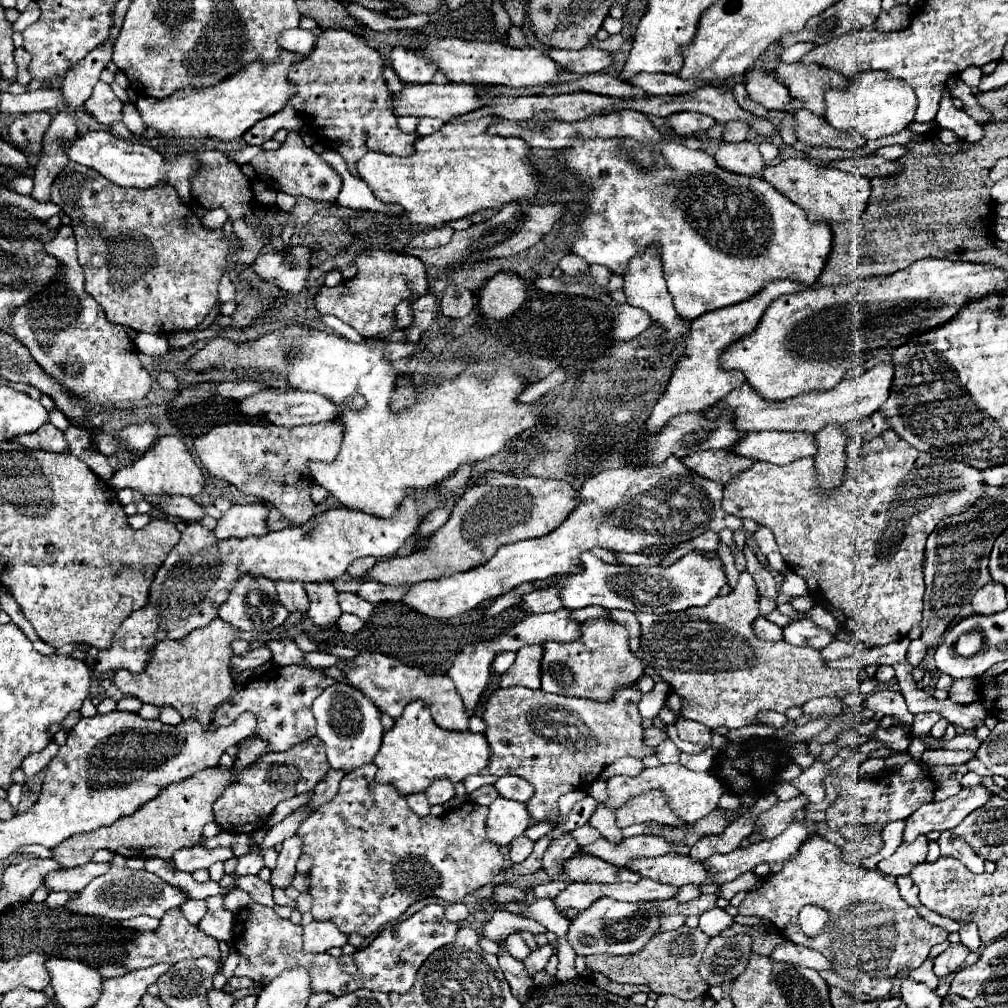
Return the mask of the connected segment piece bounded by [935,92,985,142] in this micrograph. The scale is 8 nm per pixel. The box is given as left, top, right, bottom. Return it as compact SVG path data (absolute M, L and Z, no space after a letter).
M943 92L941 108L939 108L935 120L939 126L953 130L965 142L979 142L985 136L983 126L979 126L971 116L967 116L965 110L957 110L953 106L949 92Z

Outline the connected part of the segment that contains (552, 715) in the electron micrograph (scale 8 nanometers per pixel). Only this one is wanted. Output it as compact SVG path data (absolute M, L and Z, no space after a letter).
M521 686L499 688L491 694L485 704L483 720L487 722L487 738L491 748L489 758L489 772L495 776L521 776L533 784L535 796L527 802L527 810L535 820L549 820L557 814L557 798L571 790L583 790L589 782L593 782L607 764L621 756L631 758L645 758L653 756L655 750L643 744L643 728L641 728L641 714L637 710L639 704L639 690L635 686L621 688L615 692L611 702L591 702L585 698L567 698L557 694L545 694L543 690L529 690Z

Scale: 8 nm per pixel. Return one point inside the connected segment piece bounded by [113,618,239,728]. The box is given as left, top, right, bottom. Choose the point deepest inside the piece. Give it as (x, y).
(194, 678)

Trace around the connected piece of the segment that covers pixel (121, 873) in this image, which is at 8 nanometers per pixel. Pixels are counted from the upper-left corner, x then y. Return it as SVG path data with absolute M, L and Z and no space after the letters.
M115 854L111 872L107 872L107 876L95 878L83 892L79 892L79 896L75 900L67 902L65 906L77 914L91 914L91 916L103 916L103 918L113 918L113 920L125 920L125 918L133 918L133 916L141 916L141 914L161 918L169 908L179 908L187 900L189 900L189 894L185 890L155 878L147 870L127 868L125 858Z

